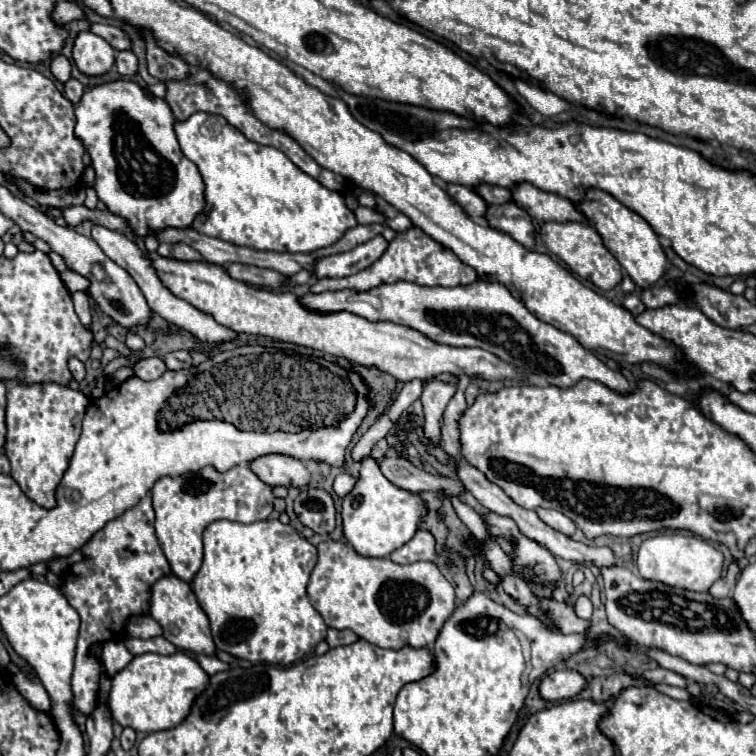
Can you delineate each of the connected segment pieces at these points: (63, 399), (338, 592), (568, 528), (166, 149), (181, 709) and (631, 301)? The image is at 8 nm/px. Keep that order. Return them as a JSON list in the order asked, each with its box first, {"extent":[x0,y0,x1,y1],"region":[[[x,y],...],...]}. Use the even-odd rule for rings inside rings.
[{"extent":[6,383,90,507],"region":[[[12,383],[8,387],[6,405],[6,457],[12,465],[12,477],[20,483],[20,489],[38,505],[54,507],[54,491],[68,467],[68,459],[74,453],[74,445],[80,437],[82,419],[90,399],[82,391],[62,387],[58,383],[46,385],[22,385]]]},{"extent":[306,541,456,649],"region":[[[322,541],[316,549],[318,549],[318,561],[310,573],[306,591],[312,607],[320,613],[320,617],[328,627],[340,631],[350,629],[360,639],[366,639],[368,643],[384,649],[402,649],[402,647],[432,649],[432,643],[436,641],[436,635],[444,625],[444,619],[448,619],[448,615],[452,615],[452,611],[456,609],[454,587],[448,583],[448,579],[440,573],[440,569],[434,563],[418,561],[398,565],[388,557],[384,559],[362,557],[348,543],[340,541]]]},{"extent":[536,507,576,537],"region":[[[538,507],[536,509],[536,513],[538,513],[538,517],[544,521],[544,523],[548,523],[552,529],[556,529],[556,531],[560,531],[560,533],[564,533],[564,535],[568,535],[568,537],[572,537],[574,535],[574,531],[576,531],[576,525],[566,517],[566,515],[562,515],[560,511],[548,511],[548,509],[542,509],[542,507]]]},{"extent":[74,79,204,237],"region":[[[118,79],[84,91],[80,101],[74,103],[74,115],[74,135],[82,141],[96,173],[94,189],[110,211],[124,215],[124,219],[136,227],[138,237],[146,237],[148,227],[192,227],[196,211],[204,207],[204,183],[196,165],[184,159],[176,143],[174,115],[164,99],[142,89],[136,81]]]},{"extent":[108,653,208,733],"region":[[[144,653],[134,657],[122,671],[112,677],[108,707],[112,719],[122,727],[130,727],[138,733],[164,731],[184,721],[184,715],[188,715],[188,707],[192,707],[194,697],[204,691],[204,683],[208,683],[208,675],[198,665],[198,661],[186,653]]]},{"extent":[622,293,646,315],"region":[[[636,293],[624,295],[624,299],[622,299],[622,307],[624,307],[626,311],[630,311],[632,315],[638,315],[640,311],[644,311],[644,309],[646,309],[646,307],[640,303],[640,299],[636,299]]]}]

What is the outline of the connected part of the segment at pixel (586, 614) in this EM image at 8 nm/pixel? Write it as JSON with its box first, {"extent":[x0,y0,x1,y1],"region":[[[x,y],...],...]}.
{"extent":[574,595,592,619],"region":[[[580,595],[574,603],[574,611],[580,619],[590,619],[592,617],[592,601],[588,595]]]}

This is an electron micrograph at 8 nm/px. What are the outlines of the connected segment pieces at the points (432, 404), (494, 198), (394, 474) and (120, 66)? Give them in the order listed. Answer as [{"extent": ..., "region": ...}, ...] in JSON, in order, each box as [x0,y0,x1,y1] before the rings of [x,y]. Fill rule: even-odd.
[{"extent":[420,381,456,447],"region":[[[430,381],[420,395],[420,401],[424,407],[424,427],[422,427],[424,439],[428,439],[436,447],[442,443],[440,419],[442,419],[442,413],[454,393],[456,393],[456,385]]]},{"extent":[474,183,510,203],"region":[[[482,183],[482,185],[476,185],[474,191],[476,191],[476,193],[478,193],[486,203],[508,203],[508,201],[510,201],[508,189],[498,187],[498,185]]]},{"extent":[380,457,464,497],"region":[[[386,457],[380,463],[380,471],[384,473],[384,477],[410,491],[410,493],[420,493],[420,491],[440,491],[448,497],[454,495],[462,495],[464,493],[464,485],[460,479],[448,479],[448,477],[440,477],[440,475],[430,475],[420,467],[414,467],[412,463],[408,463],[406,459],[390,459]]]},{"extent":[116,49,138,75],"region":[[[130,49],[118,51],[118,55],[116,55],[116,69],[118,69],[120,75],[134,75],[136,69],[138,69],[136,55]]]}]

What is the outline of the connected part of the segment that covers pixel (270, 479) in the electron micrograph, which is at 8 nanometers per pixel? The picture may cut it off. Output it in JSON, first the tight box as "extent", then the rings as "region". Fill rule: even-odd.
{"extent":[250,455,310,487],"region":[[[264,455],[250,463],[252,471],[260,475],[260,479],[268,485],[284,485],[284,487],[306,487],[310,483],[310,471],[302,461],[286,457],[286,455]]]}

